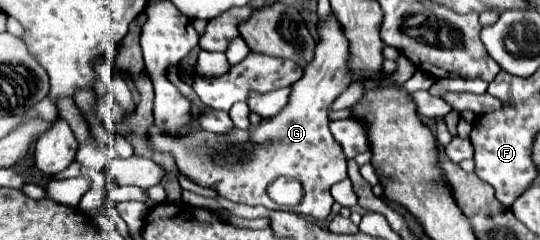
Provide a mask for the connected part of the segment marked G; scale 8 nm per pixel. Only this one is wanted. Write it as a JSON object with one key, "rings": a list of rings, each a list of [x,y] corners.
{"rings":[[[334,16],[318,26],[320,42],[316,46],[314,60],[306,66],[304,78],[292,86],[292,96],[288,106],[276,116],[262,118],[258,126],[250,130],[230,132],[228,136],[218,136],[206,130],[188,130],[184,136],[164,136],[154,126],[150,128],[148,142],[158,152],[172,152],[178,170],[200,186],[214,188],[220,196],[250,204],[266,206],[272,210],[284,210],[274,200],[270,200],[266,188],[278,176],[296,178],[304,188],[304,198],[298,206],[288,208],[302,216],[324,220],[330,214],[334,198],[330,196],[332,184],[346,178],[346,158],[340,144],[330,134],[328,110],[332,102],[348,88],[348,40],[344,38],[342,26]]]}

